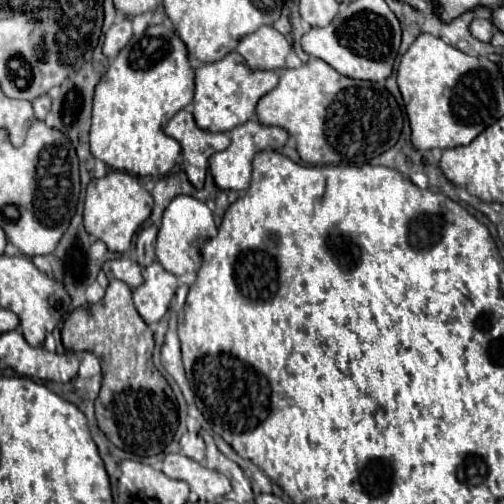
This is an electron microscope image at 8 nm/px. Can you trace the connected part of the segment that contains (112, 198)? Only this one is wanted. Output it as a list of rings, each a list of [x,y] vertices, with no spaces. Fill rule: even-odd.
[[[112,170],[100,180],[92,180],[86,189],[84,204],[84,227],[88,234],[102,240],[110,252],[126,252],[134,234],[142,222],[152,214],[154,202],[148,190],[144,190],[136,176],[128,172]]]

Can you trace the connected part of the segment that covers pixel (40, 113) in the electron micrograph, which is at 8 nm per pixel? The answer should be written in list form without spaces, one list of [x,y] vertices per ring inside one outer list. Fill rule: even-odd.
[[[40,96],[40,98],[36,98],[36,100],[32,102],[32,106],[34,106],[34,116],[36,116],[38,120],[44,120],[44,116],[46,116],[48,110],[50,110],[50,104],[52,104],[50,96]]]

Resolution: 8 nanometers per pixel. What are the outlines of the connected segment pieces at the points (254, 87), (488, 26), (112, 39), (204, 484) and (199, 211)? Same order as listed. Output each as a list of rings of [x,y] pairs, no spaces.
[[[230,52],[218,62],[202,64],[196,68],[196,90],[194,90],[194,120],[202,130],[228,132],[248,122],[258,100],[278,84],[278,74],[268,70],[250,70],[240,62],[238,52]]]
[[[476,18],[472,24],[470,24],[470,32],[482,40],[482,42],[490,42],[492,40],[492,34],[494,34],[494,24],[492,20],[486,20],[486,18]]]
[[[118,14],[116,24],[104,36],[104,46],[102,46],[104,56],[108,60],[112,60],[126,46],[126,42],[130,40],[130,36],[132,36],[132,20],[128,20],[122,14]]]
[[[168,454],[164,458],[162,472],[168,478],[184,480],[190,486],[190,490],[196,492],[198,498],[206,500],[206,502],[214,502],[216,498],[222,498],[232,490],[226,476],[198,464],[196,460],[188,458],[184,454]]]
[[[176,196],[168,208],[164,210],[162,216],[162,226],[158,230],[158,244],[156,244],[156,258],[158,262],[164,266],[164,270],[168,270],[170,274],[186,274],[186,272],[196,272],[198,266],[192,262],[188,250],[190,246],[200,240],[200,238],[214,238],[216,236],[216,224],[214,224],[214,216],[210,212],[210,208],[192,198],[192,196]]]

